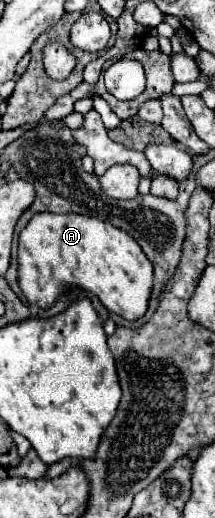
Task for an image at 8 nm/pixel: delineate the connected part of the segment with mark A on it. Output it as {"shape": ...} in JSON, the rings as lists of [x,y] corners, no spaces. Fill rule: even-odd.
{"shape":[[[39,213],[33,215],[27,227],[19,233],[19,287],[29,303],[43,309],[69,287],[77,285],[101,299],[101,303],[123,315],[139,319],[147,311],[147,301],[153,285],[153,265],[143,257],[137,241],[115,225],[77,213]]]}

